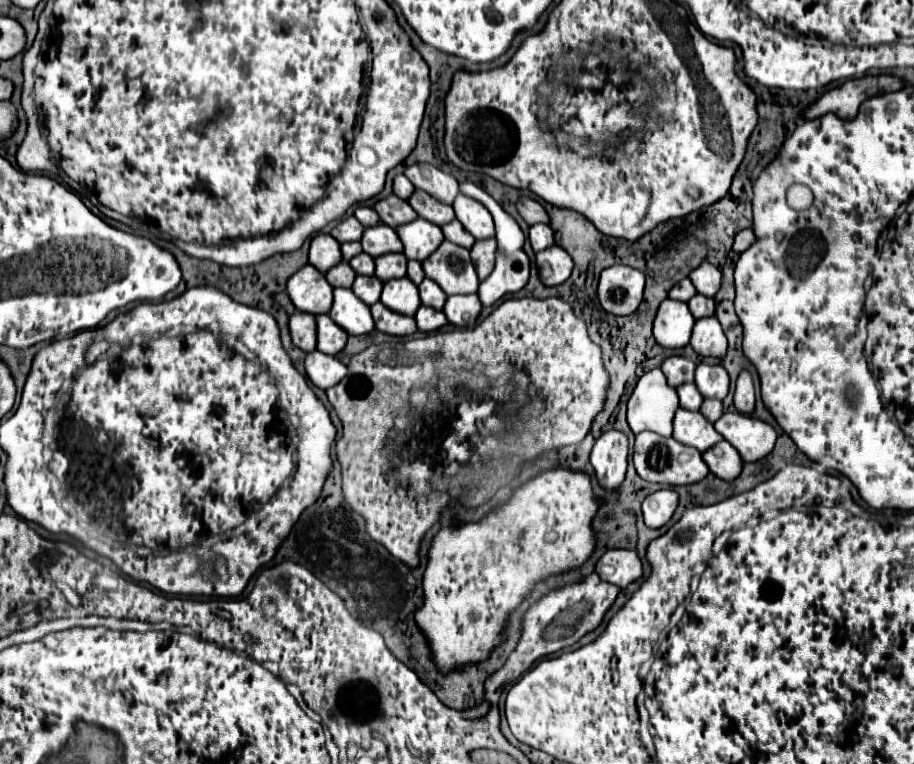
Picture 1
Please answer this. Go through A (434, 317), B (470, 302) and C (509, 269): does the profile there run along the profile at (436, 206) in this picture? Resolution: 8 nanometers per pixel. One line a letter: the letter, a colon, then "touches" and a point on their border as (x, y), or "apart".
A: apart
B: apart
C: apart

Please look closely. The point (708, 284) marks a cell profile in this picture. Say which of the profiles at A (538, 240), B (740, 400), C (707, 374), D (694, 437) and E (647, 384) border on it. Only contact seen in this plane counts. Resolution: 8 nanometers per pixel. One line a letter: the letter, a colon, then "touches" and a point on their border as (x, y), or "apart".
A: apart
B: apart
C: apart
D: apart
E: apart

